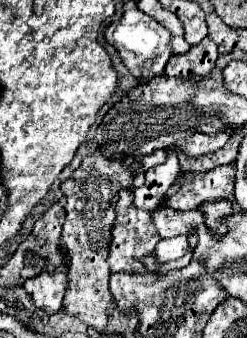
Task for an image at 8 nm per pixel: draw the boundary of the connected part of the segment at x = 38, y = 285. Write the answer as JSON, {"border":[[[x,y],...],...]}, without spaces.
{"border":[[[68,267],[58,269],[54,275],[40,273],[38,277],[28,279],[24,283],[24,289],[30,295],[32,303],[38,309],[46,311],[48,315],[54,315],[54,313],[58,313],[62,309],[62,297],[64,297],[66,279],[68,279],[66,271],[68,271]]]}

